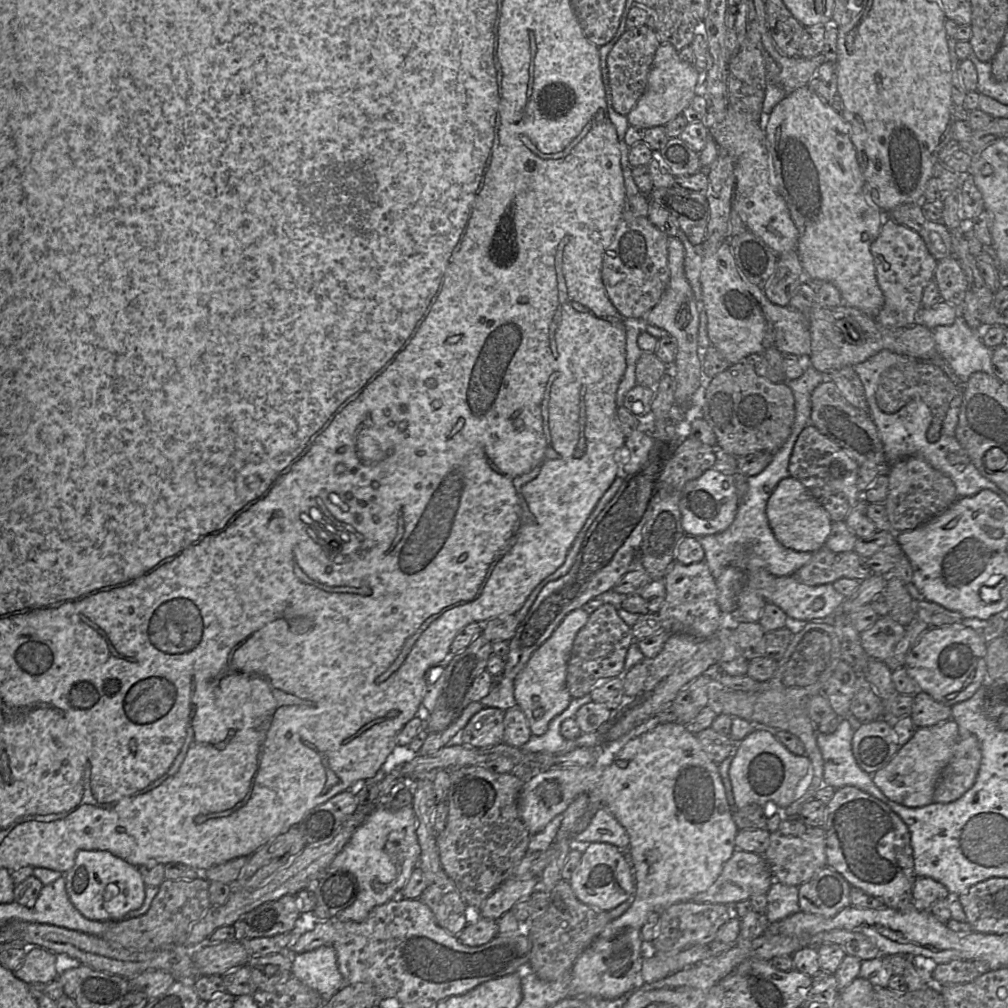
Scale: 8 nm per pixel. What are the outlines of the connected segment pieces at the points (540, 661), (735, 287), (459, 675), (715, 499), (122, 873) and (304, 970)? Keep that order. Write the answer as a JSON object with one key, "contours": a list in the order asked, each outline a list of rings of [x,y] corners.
{"contours":[[[[582,607],[568,613],[550,637],[531,655],[525,667],[514,679],[514,697],[521,708],[532,735],[543,735],[549,723],[566,710],[572,697],[566,686],[567,663],[574,639],[586,624],[589,615]]],[[[728,241],[723,242],[713,255],[702,258],[700,284],[708,337],[730,366],[751,354],[762,355],[770,348],[782,354],[793,354],[804,361],[810,355],[807,316],[790,307],[771,303],[761,288],[747,281],[737,269]]],[[[481,632],[464,650],[449,655],[446,660],[443,688],[435,709],[429,714],[426,730],[441,732],[453,723],[462,711],[472,702],[472,686],[474,680],[486,671],[487,662],[492,652],[492,643]]],[[[709,469],[699,478],[688,481],[680,498],[682,528],[695,538],[723,532],[734,521],[738,508],[738,495],[732,476]]],[[[106,850],[78,851],[73,867],[64,875],[66,891],[71,903],[86,918],[95,921],[121,921],[126,915],[139,909],[145,899],[146,886],[138,867]]],[[[331,946],[293,954],[291,975],[328,1001],[345,983]]]]}

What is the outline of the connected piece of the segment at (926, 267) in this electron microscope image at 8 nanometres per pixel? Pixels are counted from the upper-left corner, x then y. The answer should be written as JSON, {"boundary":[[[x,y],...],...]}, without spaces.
{"boundary":[[[886,217],[878,237],[872,242],[875,274],[884,295],[884,306],[875,317],[883,325],[908,327],[916,324],[924,288],[933,279],[937,260],[929,252],[923,238],[905,225]]]}

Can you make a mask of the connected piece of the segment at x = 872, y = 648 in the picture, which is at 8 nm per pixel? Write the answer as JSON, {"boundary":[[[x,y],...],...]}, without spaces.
{"boundary":[[[889,615],[880,617],[871,627],[859,633],[860,644],[868,657],[885,661],[902,638],[904,629]]]}

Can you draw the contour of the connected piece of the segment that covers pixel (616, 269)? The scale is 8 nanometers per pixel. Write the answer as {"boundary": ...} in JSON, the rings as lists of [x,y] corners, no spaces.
{"boundary":[[[647,217],[621,219],[613,240],[603,253],[601,280],[610,302],[624,318],[643,318],[660,301],[669,281],[667,248],[668,236]]]}

